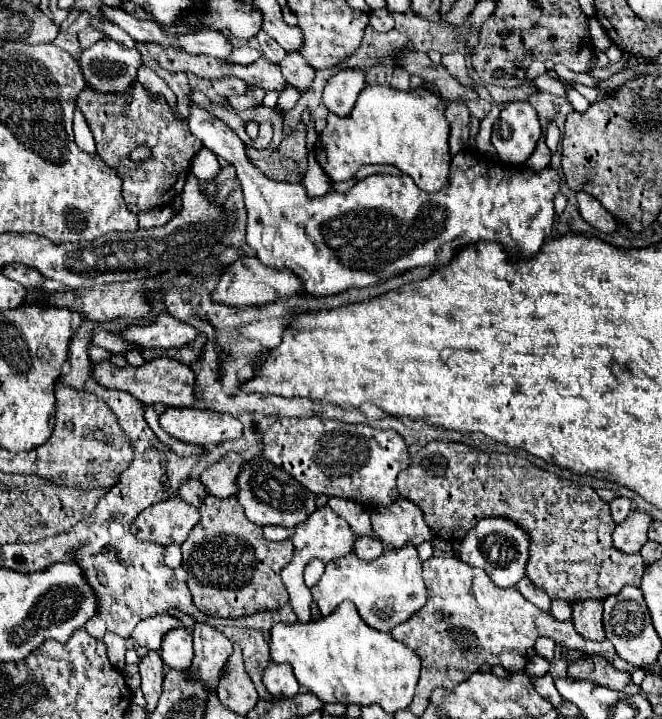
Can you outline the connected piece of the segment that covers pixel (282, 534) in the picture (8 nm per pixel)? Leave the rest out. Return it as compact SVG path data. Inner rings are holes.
M266 526L264 528L264 538L272 540L272 542L282 542L290 538L290 530L288 528L280 528L280 526Z

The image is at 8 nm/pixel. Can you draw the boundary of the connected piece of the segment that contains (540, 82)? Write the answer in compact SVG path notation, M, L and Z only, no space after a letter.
M546 74L534 78L532 84L534 84L536 88L540 88L540 92L550 92L550 94L554 94L554 96L562 96L562 98L566 98L566 88L564 88L558 80L554 80L554 78L546 76Z

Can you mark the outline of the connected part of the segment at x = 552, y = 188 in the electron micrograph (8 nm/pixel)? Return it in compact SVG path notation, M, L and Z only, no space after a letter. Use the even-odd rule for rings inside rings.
M188 106L188 126L190 132L204 144L204 148L212 150L236 168L248 210L246 242L256 250L258 260L270 268L288 268L290 272L296 272L296 276L304 280L308 294L314 296L372 286L416 266L444 266L452 260L454 252L460 246L474 244L478 240L492 240L502 244L510 258L528 258L540 250L552 232L554 196L560 192L560 176L552 166L536 172L526 166L504 164L496 158L488 158L476 150L466 148L464 152L458 152L456 158L452 158L448 184L438 192L420 190L412 178L406 178L406 174L372 174L364 180L358 180L344 194L330 190L320 198L312 198L306 194L306 188L302 184L274 182L258 172L246 158L246 152L242 150L244 144L236 132L232 132L232 128L228 128L228 124L222 120L216 120L216 116L210 112L204 112L204 108Z

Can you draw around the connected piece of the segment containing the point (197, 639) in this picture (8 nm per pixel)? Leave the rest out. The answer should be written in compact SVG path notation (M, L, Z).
M206 622L194 624L194 662L192 670L210 686L218 684L220 670L232 654L232 642L214 626Z

